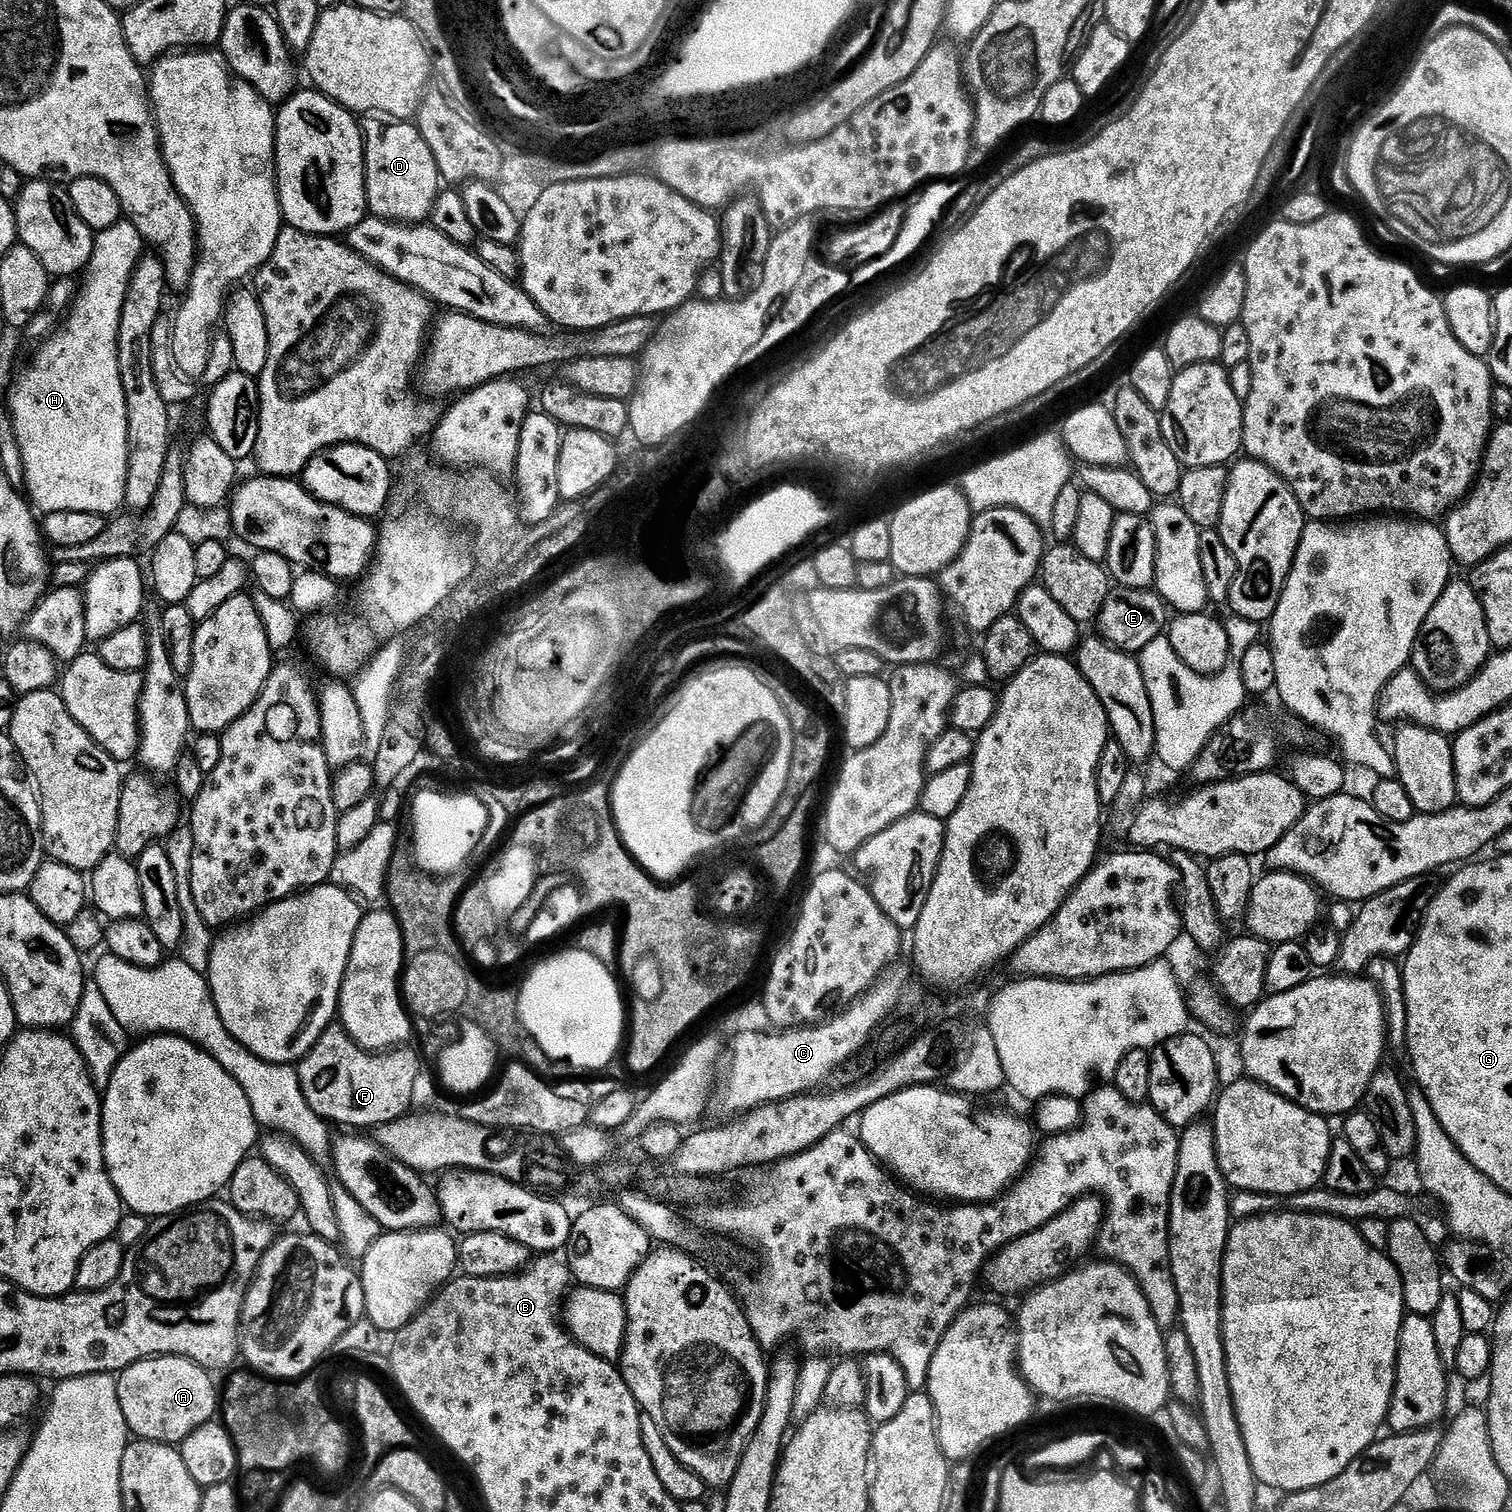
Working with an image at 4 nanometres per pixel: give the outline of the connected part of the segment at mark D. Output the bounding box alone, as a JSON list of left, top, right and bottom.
[363,118,442,224]

